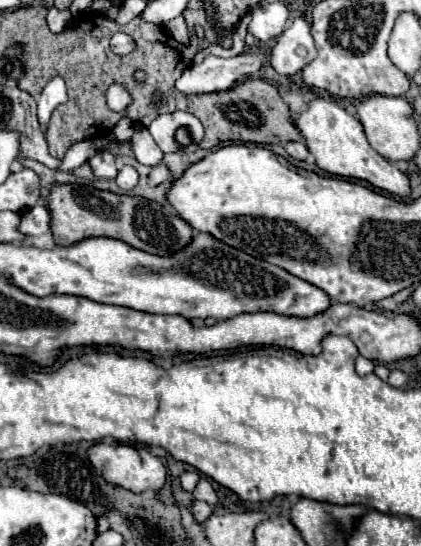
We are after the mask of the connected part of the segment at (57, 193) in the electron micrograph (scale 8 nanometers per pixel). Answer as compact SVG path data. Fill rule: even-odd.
M56 184L48 192L46 206L52 216L54 242L60 246L70 246L90 236L108 236L150 254L174 254L192 240L190 224L186 224L172 206L162 206L138 196L122 196L86 184Z

